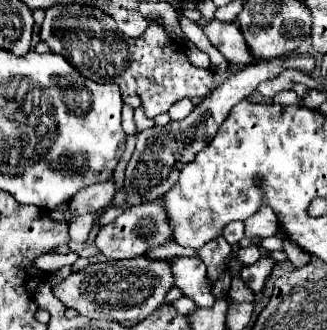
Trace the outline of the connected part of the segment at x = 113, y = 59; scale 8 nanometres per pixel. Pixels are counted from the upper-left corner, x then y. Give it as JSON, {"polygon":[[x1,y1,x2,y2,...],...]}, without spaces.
{"polygon":[[58,5,56,9,46,9,40,39,48,43,54,53,60,53,68,63,72,63,84,77,92,81,116,83,122,97,138,95,146,117,150,119,160,113,168,113,170,105,182,97,204,99,212,93,212,69,192,65,184,47,168,41,160,25,150,25,138,39,130,39,124,37,112,17,100,13,100,9,88,9,84,5]]}

